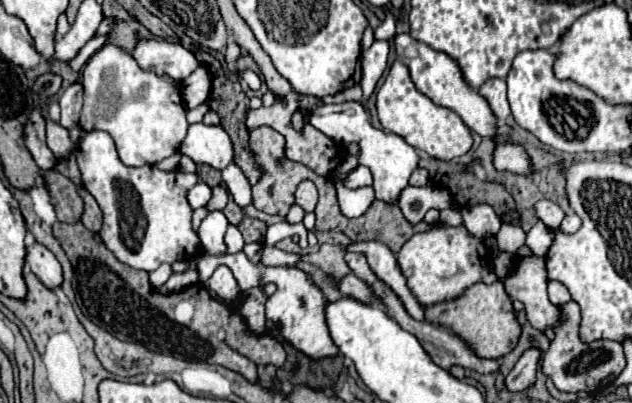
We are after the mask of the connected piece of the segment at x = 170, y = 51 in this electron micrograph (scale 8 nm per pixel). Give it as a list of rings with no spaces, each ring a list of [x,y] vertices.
[[[146,40],[140,42],[132,54],[144,70],[156,74],[168,74],[174,80],[188,78],[198,66],[194,66],[194,52],[178,42],[168,40]]]

